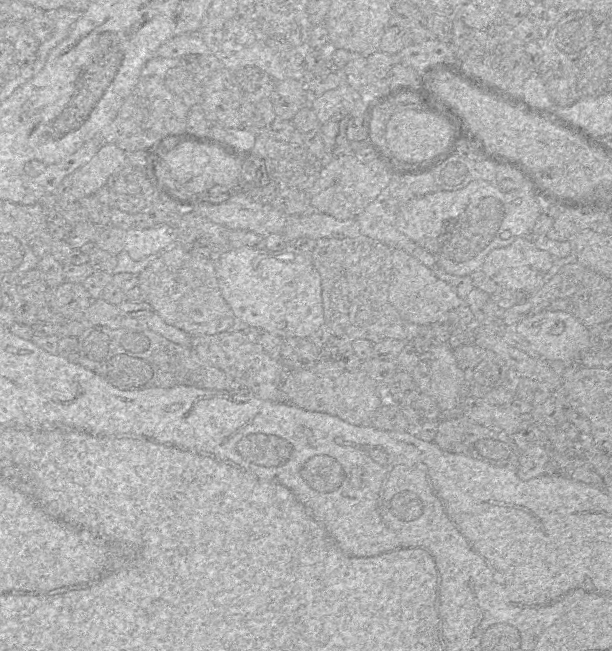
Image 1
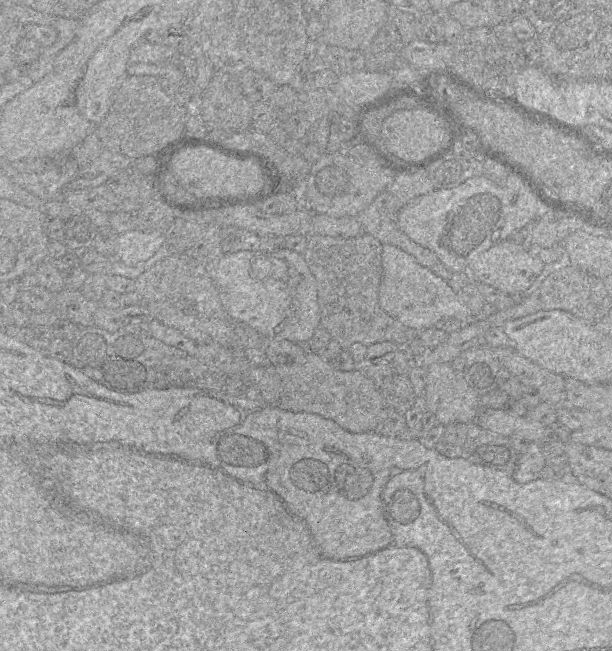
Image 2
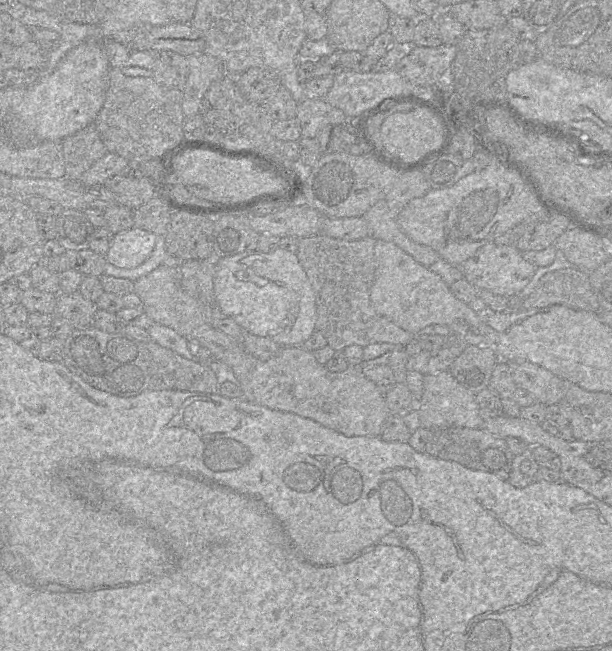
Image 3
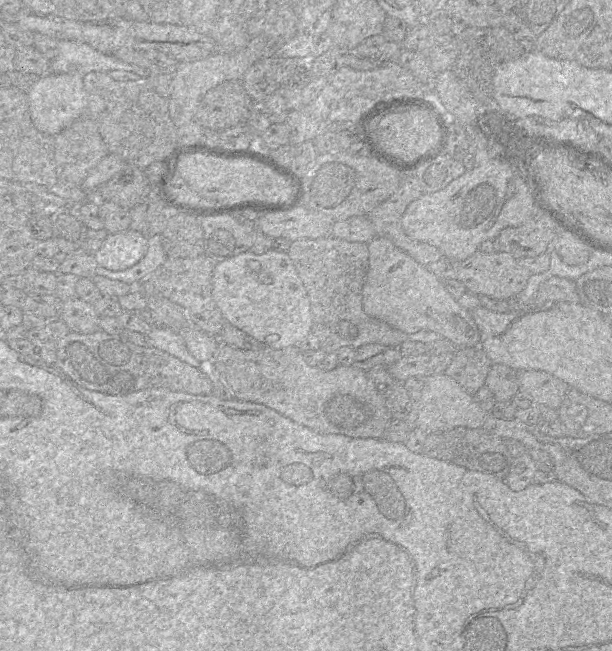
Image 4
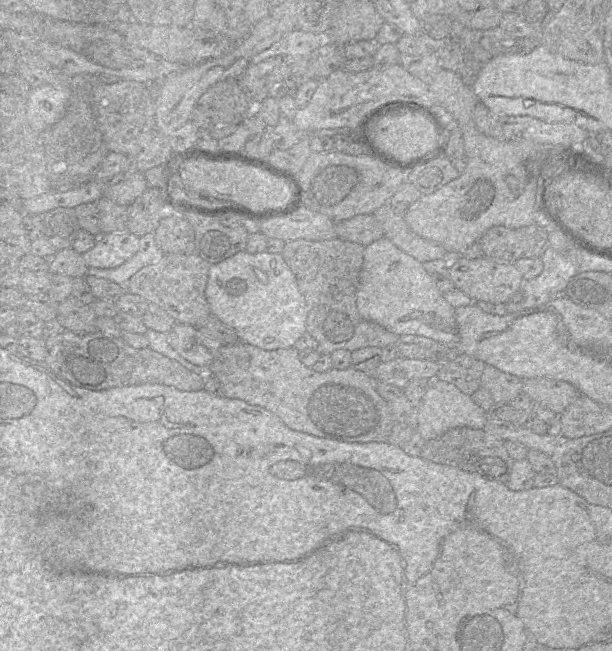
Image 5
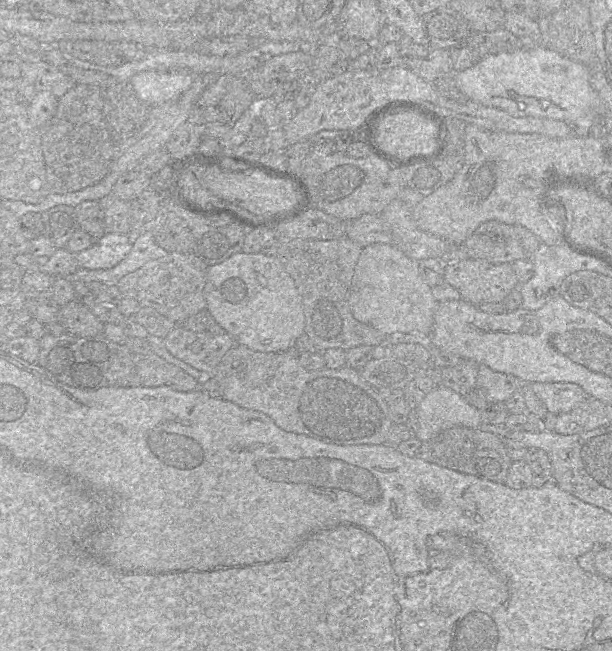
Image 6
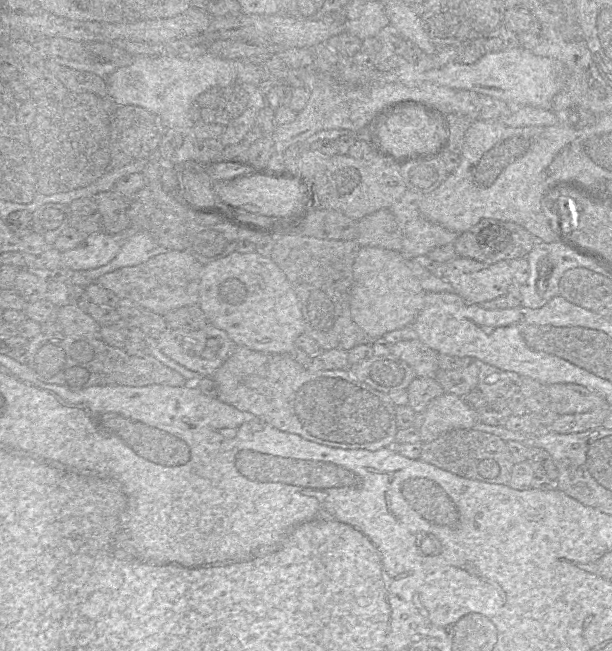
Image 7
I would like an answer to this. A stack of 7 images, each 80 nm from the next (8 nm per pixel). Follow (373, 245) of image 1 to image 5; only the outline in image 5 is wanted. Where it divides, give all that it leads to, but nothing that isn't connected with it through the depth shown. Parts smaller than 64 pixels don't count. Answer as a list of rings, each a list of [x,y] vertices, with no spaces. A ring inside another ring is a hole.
[[[338,237],[325,241],[298,239],[285,243],[281,255],[296,277],[300,292],[307,305],[307,333],[318,343],[318,352],[332,354],[338,349],[353,352],[364,347],[384,348],[389,344],[398,344],[399,335],[394,334],[379,324],[364,319],[356,306],[357,288],[360,271],[364,260],[364,246]]]

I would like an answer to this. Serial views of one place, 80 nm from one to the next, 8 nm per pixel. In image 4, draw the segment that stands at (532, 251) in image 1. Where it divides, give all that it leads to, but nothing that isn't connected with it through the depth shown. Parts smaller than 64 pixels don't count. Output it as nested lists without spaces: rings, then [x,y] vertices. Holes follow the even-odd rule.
[[[477,251],[457,264],[456,279],[462,282],[467,292],[477,296],[485,295],[495,299],[507,300],[519,294],[526,286],[532,273],[518,264],[517,259],[507,253],[484,253]]]

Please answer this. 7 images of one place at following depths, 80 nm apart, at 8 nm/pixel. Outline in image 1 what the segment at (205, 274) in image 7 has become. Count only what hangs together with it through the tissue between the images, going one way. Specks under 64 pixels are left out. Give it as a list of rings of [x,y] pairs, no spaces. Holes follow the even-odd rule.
[[[288,244],[282,251],[241,247],[231,249],[216,261],[216,276],[222,297],[230,306],[238,326],[263,329],[283,338],[308,338],[324,324],[321,277],[311,255]]]

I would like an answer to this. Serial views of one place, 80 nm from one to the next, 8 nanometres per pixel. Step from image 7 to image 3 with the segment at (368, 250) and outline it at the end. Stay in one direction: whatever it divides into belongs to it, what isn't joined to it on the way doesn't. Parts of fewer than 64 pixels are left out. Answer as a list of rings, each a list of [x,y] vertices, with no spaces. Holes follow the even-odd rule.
[[[376,240],[374,246],[376,276],[370,290],[370,300],[376,312],[390,319],[397,326],[416,334],[426,326],[444,325],[450,334],[457,336],[467,345],[494,347],[498,333],[490,327],[482,315],[457,299],[450,287],[440,276],[394,243]]]

